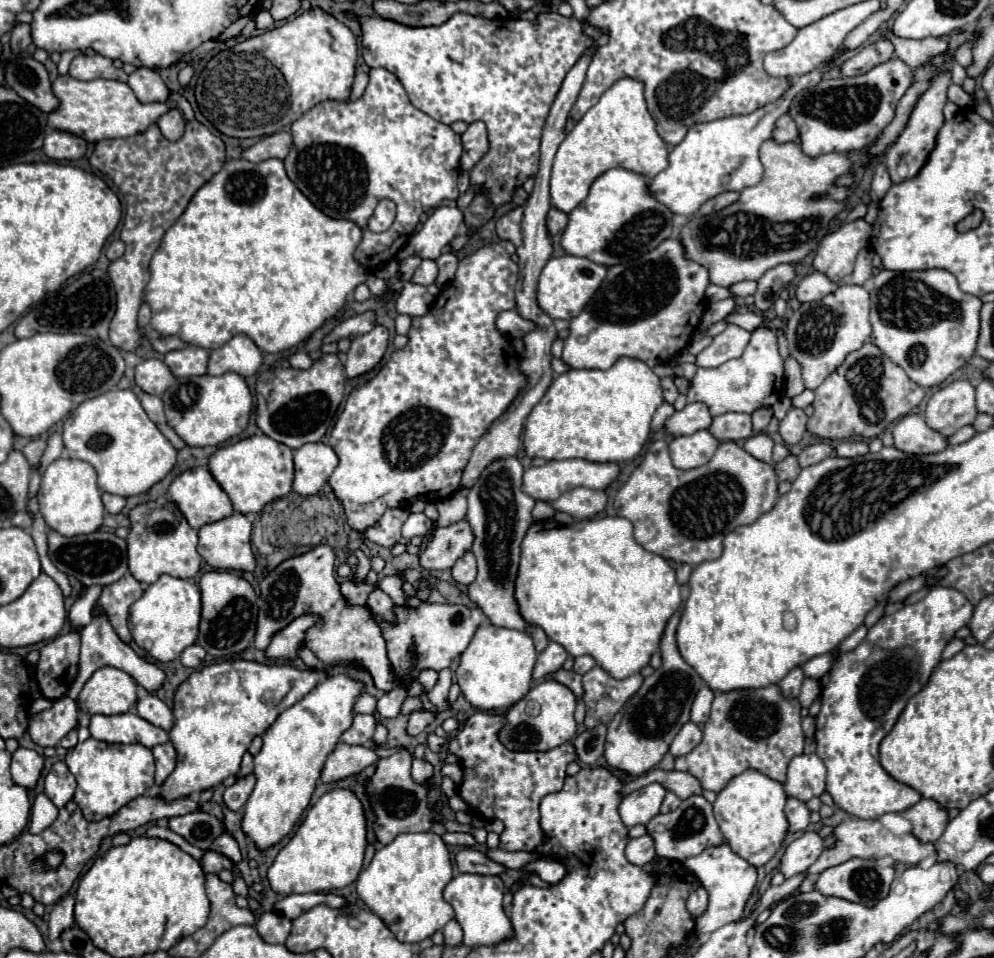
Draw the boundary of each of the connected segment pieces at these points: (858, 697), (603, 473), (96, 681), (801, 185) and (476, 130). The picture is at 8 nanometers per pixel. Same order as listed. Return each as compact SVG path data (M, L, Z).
M934 586L928 592L928 596L922 598L920 602L908 604L894 614L882 616L868 630L864 642L856 650L840 654L836 658L828 674L830 680L822 690L822 710L816 716L816 746L818 746L816 754L826 764L826 770L828 770L826 790L830 792L838 808L846 810L856 818L878 818L888 812L902 812L922 798L914 788L902 782L896 782L880 766L878 746L896 724L908 700L928 684L928 678L932 676L934 668L942 660L942 652L946 644L956 636L956 632L962 626L970 622L972 614L974 614L974 606L968 602L964 594L952 588Z
M572 458L572 460L560 460L560 462L546 462L544 466L530 466L524 470L524 478L522 478L522 490L524 494L532 496L534 500L544 500L544 502L552 502L558 496L562 496L564 492L578 488L578 486L586 486L592 490L604 490L616 476L618 476L620 468L614 462L606 462L606 464L598 464L598 462L586 462L580 458Z
M100 668L84 684L78 708L88 714L124 714L138 702L138 684L118 668Z
M770 138L760 148L760 160L764 164L764 176L756 186L744 188L740 192L740 198L734 204L726 206L724 210L718 210L708 216L694 216L682 228L680 240L684 244L686 256L708 268L712 284L732 286L744 280L760 280L764 272L782 262L790 264L802 262L812 250L818 248L820 240L828 234L830 220L846 208L848 200L856 190L856 184L854 186L836 184L840 176L854 174L858 168L848 154L822 154L810 158L808 154L804 154L800 144L796 142L780 144L774 138Z
M472 122L468 130L462 134L462 144L464 144L464 154L460 160L462 170L472 170L480 158L488 152L488 132L484 122Z

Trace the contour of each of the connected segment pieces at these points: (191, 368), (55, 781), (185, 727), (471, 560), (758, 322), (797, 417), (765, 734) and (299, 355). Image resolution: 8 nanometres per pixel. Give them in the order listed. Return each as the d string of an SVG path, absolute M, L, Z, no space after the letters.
M188 346L182 350L168 352L164 356L164 362L172 370L172 374L178 378L200 376L200 374L206 374L208 356L210 356L208 350L204 350L200 346Z
M56 762L44 780L44 794L54 802L54 806L62 808L66 802L72 800L76 790L76 780L62 762Z
M246 660L196 670L174 696L174 728L170 730L170 740L178 752L178 764L162 784L160 794L166 800L184 798L236 774L252 738L262 736L278 718L280 710L304 698L322 676L320 670L296 670L276 664L264 666Z
M466 552L452 568L452 578L464 586L472 584L476 580L476 574L478 574L478 566L476 566L476 558L472 552Z
M758 312L730 314L726 320L728 320L730 324L738 324L738 326L742 326L742 328L744 328L744 330L748 330L748 332L752 332L752 330L756 330L758 326L762 326L762 324L764 324L764 316L762 316L762 314L758 314Z
M792 408L786 418L780 422L780 436L782 440L790 446L790 444L798 444L806 432L806 424L808 424L808 416L804 414L804 410L800 408Z
M778 686L718 692L704 726L702 742L690 754L678 756L674 768L690 772L706 790L712 792L720 792L732 778L746 770L758 770L784 784L788 762L804 750L804 732L800 722L802 716L798 700L784 698Z
M296 352L290 356L290 366L292 368L308 368L312 364L312 358L306 354L306 352Z

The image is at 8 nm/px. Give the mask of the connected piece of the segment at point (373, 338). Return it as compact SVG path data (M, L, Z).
M376 326L364 336L358 336L352 340L352 346L344 360L344 370L348 378L358 378L366 372L370 372L384 356L388 348L388 330L384 326Z

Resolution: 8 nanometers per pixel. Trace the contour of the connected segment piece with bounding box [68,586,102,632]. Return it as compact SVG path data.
M90 586L88 592L86 592L86 596L78 598L78 600L74 602L74 606L70 608L70 612L68 612L68 622L70 622L70 626L72 626L74 632L76 632L78 628L86 626L86 624L92 620L90 606L96 602L100 590L102 590L102 586Z

